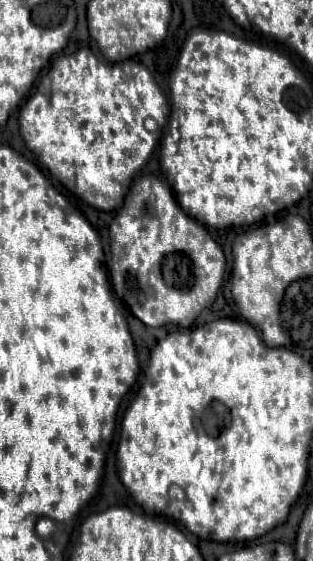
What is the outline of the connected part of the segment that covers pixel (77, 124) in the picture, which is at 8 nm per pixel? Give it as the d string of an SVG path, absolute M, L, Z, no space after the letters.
M85 47L73 55L61 55L55 59L53 67L47 71L47 75L43 75L37 93L23 103L19 113L19 127L25 145L35 153L39 163L49 169L54 179L87 205L101 211L117 211L123 205L135 171L141 169L157 145L157 133L149 131L157 130L157 123L163 127L167 119L167 98L153 75L141 63L131 59L123 63L104 62L91 53L89 47Z

